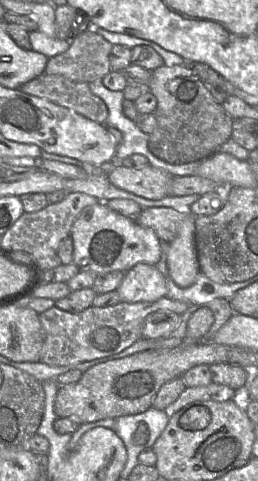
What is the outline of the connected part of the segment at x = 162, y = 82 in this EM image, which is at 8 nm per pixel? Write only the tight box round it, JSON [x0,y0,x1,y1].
[149,65,234,164]

